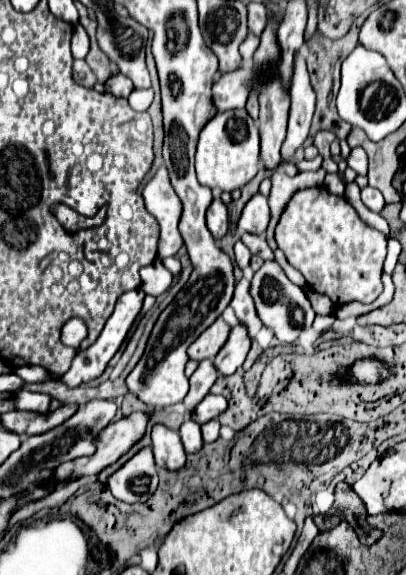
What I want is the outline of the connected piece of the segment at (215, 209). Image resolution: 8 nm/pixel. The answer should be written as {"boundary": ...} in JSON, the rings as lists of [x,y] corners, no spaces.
{"boundary":[[[214,196],[212,204],[206,212],[206,224],[216,240],[220,240],[228,232],[228,208],[222,204],[222,200],[218,196]]]}

